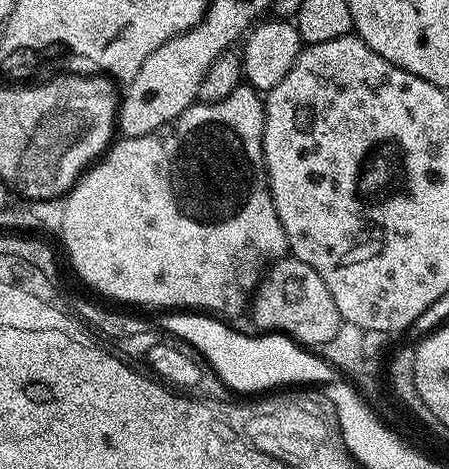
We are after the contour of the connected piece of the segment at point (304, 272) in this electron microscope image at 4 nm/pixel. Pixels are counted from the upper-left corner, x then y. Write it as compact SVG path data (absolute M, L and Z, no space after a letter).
M286 258L270 264L261 277L251 301L253 320L262 333L277 333L288 336L304 346L324 346L339 330L342 319L331 298L331 290L323 286L323 278L307 266L307 262Z

